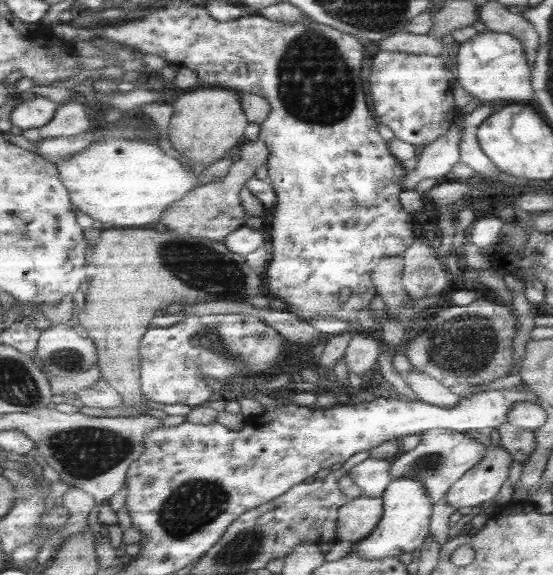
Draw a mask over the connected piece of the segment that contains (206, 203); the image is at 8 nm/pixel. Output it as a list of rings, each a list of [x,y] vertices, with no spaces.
[[[262,140],[245,141],[241,152],[243,152],[241,159],[233,163],[225,178],[199,186],[198,190],[194,190],[186,198],[178,200],[170,210],[166,210],[166,218],[162,222],[170,228],[170,232],[184,238],[190,236],[225,242],[228,236],[246,224],[247,212],[241,198],[242,192],[247,182],[259,172],[259,168],[269,162],[271,148]]]

